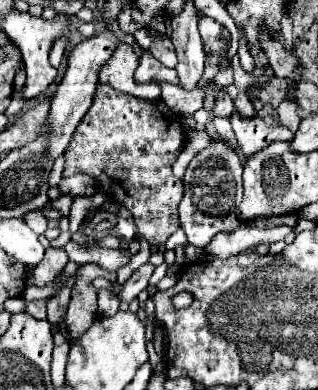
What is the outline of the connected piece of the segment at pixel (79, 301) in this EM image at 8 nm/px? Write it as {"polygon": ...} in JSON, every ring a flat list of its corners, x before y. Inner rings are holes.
{"polygon":[[85,264,77,270,75,286,71,290,71,302,67,316,63,320,63,334,67,340,77,340,95,320,95,310,97,310,97,290,93,286,93,280,102,276,114,282,117,280,115,273,103,270,97,264]]}

